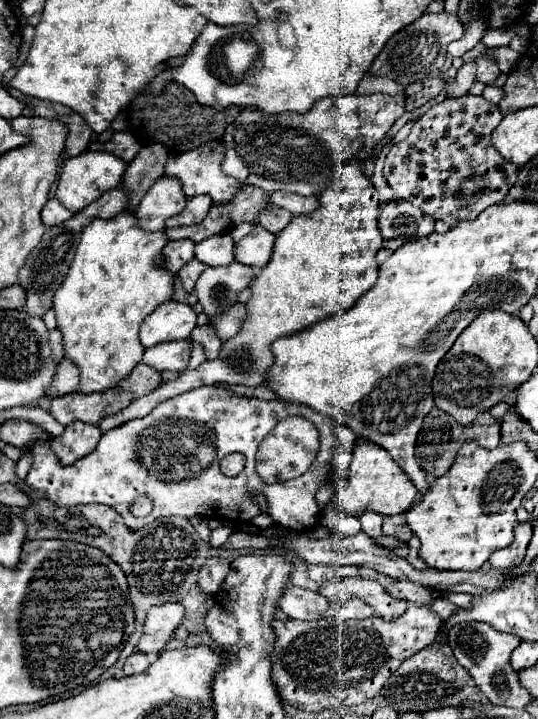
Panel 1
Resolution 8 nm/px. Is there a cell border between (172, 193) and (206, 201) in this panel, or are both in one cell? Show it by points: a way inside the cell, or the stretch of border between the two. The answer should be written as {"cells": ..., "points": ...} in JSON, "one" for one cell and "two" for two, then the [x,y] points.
{"cells":"two","points":[[165,228],[166,220],[168,220],[168,218],[181,214],[184,211],[184,208],[186,207],[186,204],[188,203],[189,199]]}

